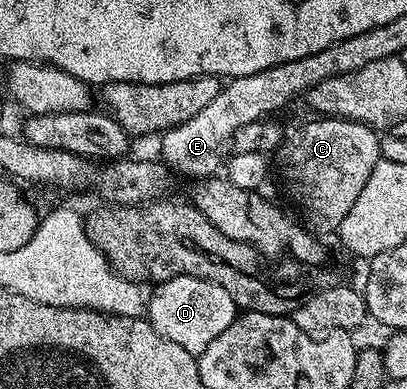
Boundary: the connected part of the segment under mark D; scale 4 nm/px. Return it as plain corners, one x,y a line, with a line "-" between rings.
181,274
167,282
157,283
153,287
154,295
148,298
148,320
164,340
180,344
192,355
200,355
228,324
232,324
240,313
240,307
233,296
220,284
207,278
197,278

